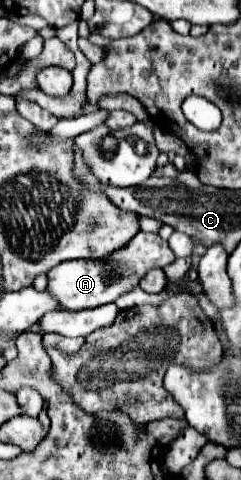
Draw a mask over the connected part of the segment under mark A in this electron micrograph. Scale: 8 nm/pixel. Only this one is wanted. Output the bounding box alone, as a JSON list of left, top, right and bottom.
[46,231,176,311]

